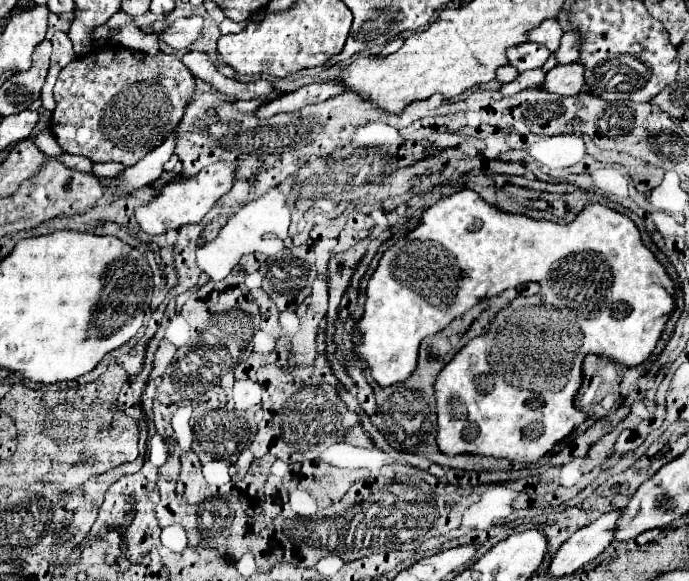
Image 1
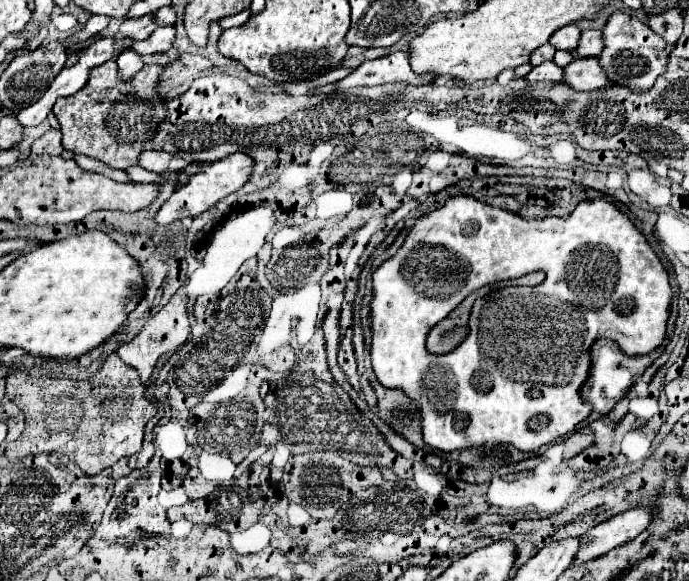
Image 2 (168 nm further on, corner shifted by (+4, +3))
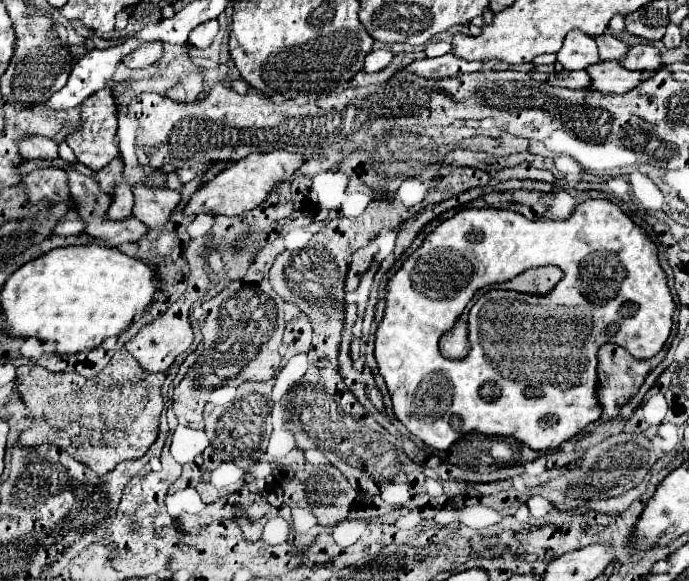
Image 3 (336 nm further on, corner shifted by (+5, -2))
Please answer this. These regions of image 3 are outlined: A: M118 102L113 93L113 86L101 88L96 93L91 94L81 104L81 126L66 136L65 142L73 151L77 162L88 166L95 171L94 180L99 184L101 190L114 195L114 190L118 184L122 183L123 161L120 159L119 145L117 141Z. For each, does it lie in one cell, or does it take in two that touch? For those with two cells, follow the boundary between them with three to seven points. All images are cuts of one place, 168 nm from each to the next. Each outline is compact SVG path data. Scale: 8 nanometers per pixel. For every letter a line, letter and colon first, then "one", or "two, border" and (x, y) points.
A: two, border (119, 158), (114, 158), (95, 172)

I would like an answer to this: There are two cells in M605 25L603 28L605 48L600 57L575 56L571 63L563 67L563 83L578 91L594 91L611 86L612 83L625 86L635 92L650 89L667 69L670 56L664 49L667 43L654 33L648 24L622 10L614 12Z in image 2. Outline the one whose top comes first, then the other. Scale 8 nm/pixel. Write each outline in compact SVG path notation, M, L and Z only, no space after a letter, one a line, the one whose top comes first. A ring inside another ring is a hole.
M622 10L614 12L605 25L605 48L598 59L601 60L607 77L613 84L625 86L631 91L644 92L650 89L667 69L670 56L664 49L667 43L648 24Z
M575 56L564 69L563 83L574 90L594 91L602 87L611 86L611 79L607 77L601 60L596 57L581 58Z

